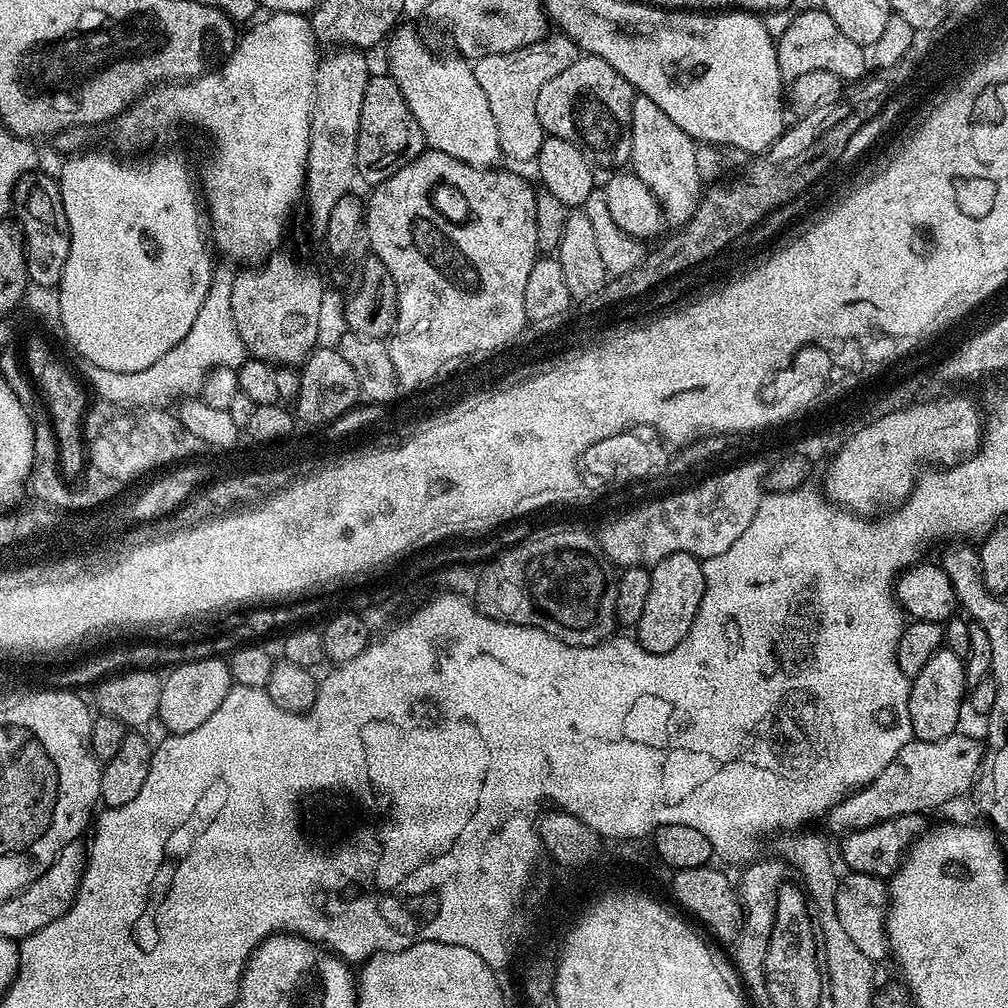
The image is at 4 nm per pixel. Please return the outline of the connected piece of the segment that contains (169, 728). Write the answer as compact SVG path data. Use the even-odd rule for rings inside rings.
M219 655L206 657L202 660L187 660L177 663L167 677L163 677L161 700L158 702L158 720L164 723L164 732L177 736L202 726L218 706L222 706L222 698L234 686L231 666L227 659Z

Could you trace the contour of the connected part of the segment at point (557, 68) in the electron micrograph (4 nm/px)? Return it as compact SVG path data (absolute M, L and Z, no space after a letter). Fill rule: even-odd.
M549 34L522 50L514 50L510 54L490 54L475 61L478 86L482 86L486 102L490 102L494 122L498 125L500 151L505 157L509 156L520 164L527 160L528 163L535 161L546 135L544 127L538 122L538 90L542 90L554 74L562 74L566 66L574 66L577 55L576 43L570 37Z

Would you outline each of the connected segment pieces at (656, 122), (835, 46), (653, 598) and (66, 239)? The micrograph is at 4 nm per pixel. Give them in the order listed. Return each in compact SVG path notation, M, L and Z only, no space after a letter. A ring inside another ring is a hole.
M636 94L632 97L632 159L631 171L635 172L654 194L664 211L669 225L683 226L700 204L702 181L695 162L697 141L688 137L650 98Z
M823 8L797 12L776 40L778 70L785 82L810 74L810 70L830 70L830 74L839 76L844 82L860 82L865 79L864 71L870 68L870 56L865 48L851 38L846 38L838 30L834 18L826 14Z
M670 554L662 562L651 565L650 594L642 606L642 618L634 626L635 639L650 654L666 654L686 638L704 593L704 566L690 554Z
M44 170L28 172L16 184L12 192L12 212L15 223L24 235L24 253L29 281L43 286L57 286L66 270L66 258L70 258L70 222L66 222L66 210L62 206L62 194L55 175L47 176Z

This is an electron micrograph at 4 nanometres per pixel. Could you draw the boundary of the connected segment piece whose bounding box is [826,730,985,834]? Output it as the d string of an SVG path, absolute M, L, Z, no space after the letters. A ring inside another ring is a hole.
M957 730L951 736L938 738L934 742L926 742L913 738L902 750L898 750L898 755L894 757L894 762L878 774L864 788L859 788L856 792L840 800L826 814L828 828L832 832L847 834L866 830L870 826L880 824L883 820L893 820L895 816L905 816L906 814L928 814L931 808L940 808L943 804L951 802L955 796L960 796L969 791L976 782L976 775L980 773L980 760L984 757L985 745L979 739L972 736L963 736L963 731Z

